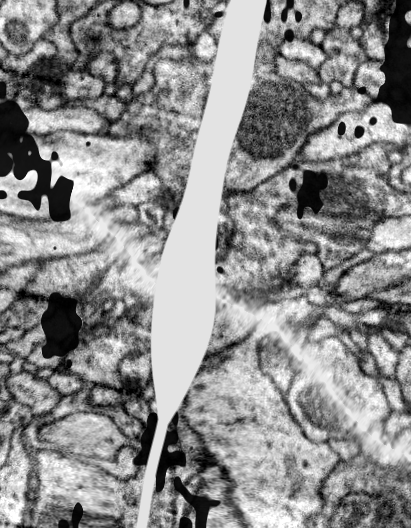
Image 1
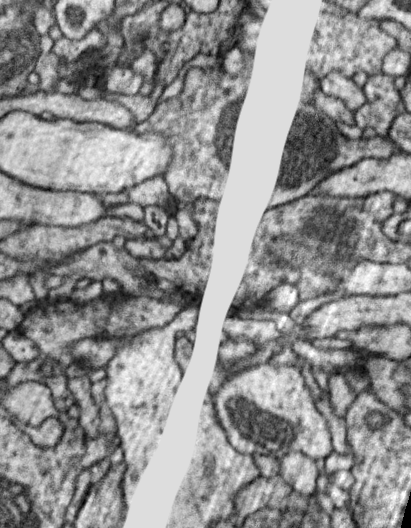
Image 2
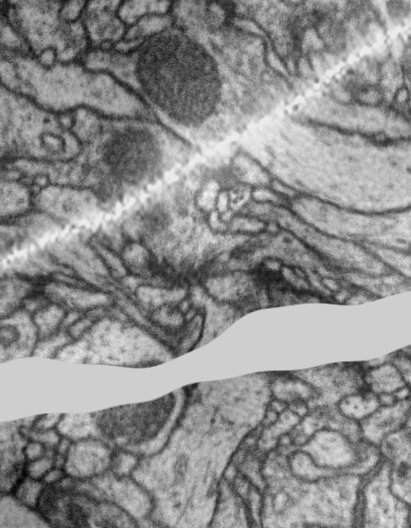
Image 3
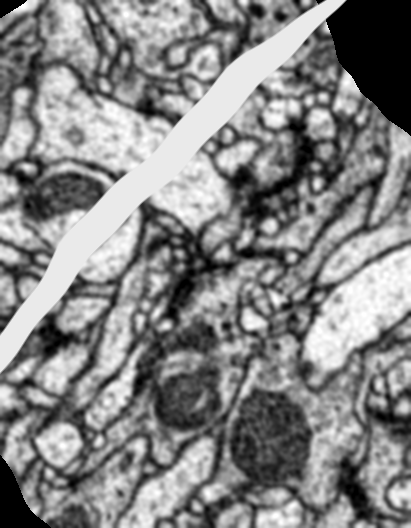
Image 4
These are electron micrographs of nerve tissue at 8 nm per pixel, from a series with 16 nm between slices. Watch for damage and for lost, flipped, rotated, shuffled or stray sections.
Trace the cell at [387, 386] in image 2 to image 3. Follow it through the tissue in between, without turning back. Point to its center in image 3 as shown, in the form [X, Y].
[6, 294]

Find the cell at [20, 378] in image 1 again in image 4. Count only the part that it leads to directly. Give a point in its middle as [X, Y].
[275, 82]

